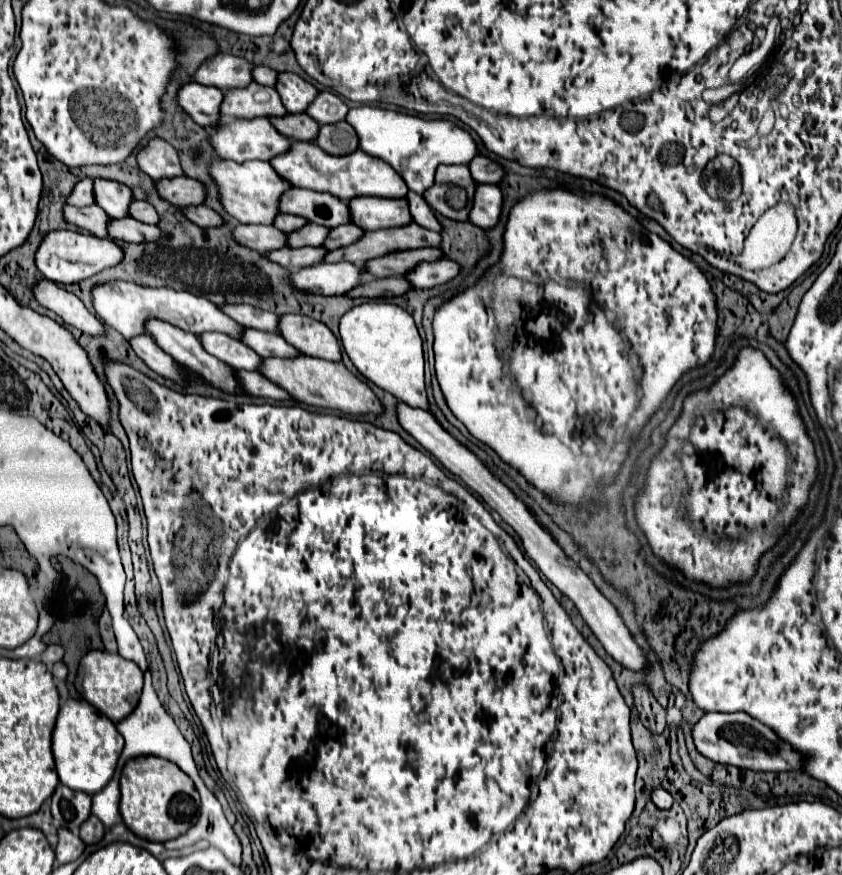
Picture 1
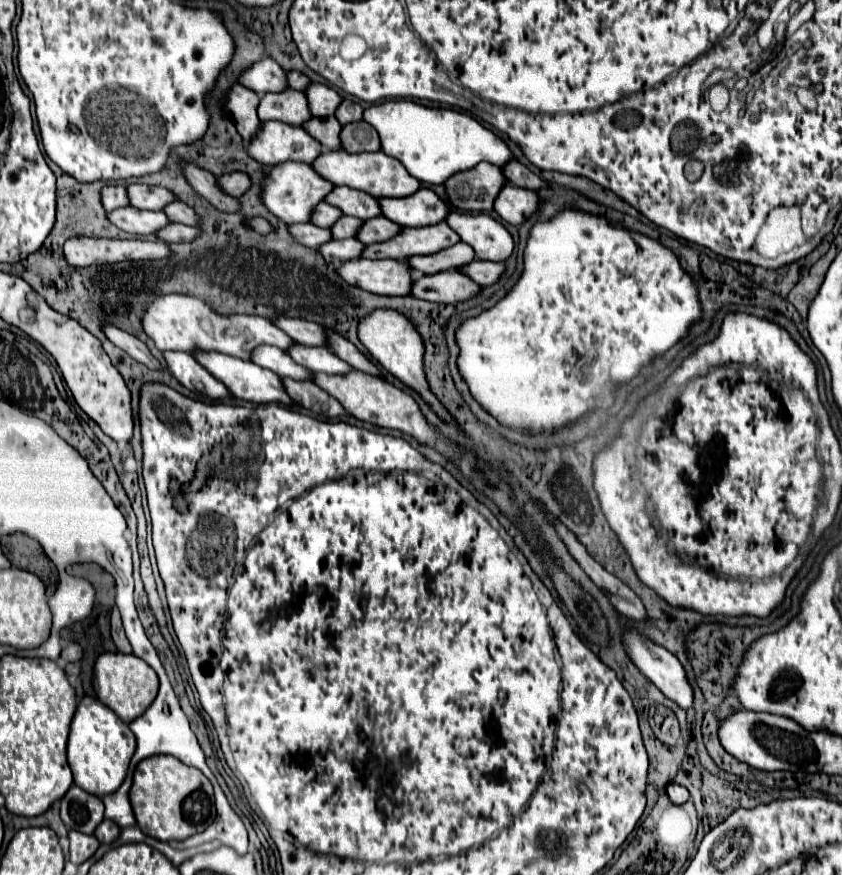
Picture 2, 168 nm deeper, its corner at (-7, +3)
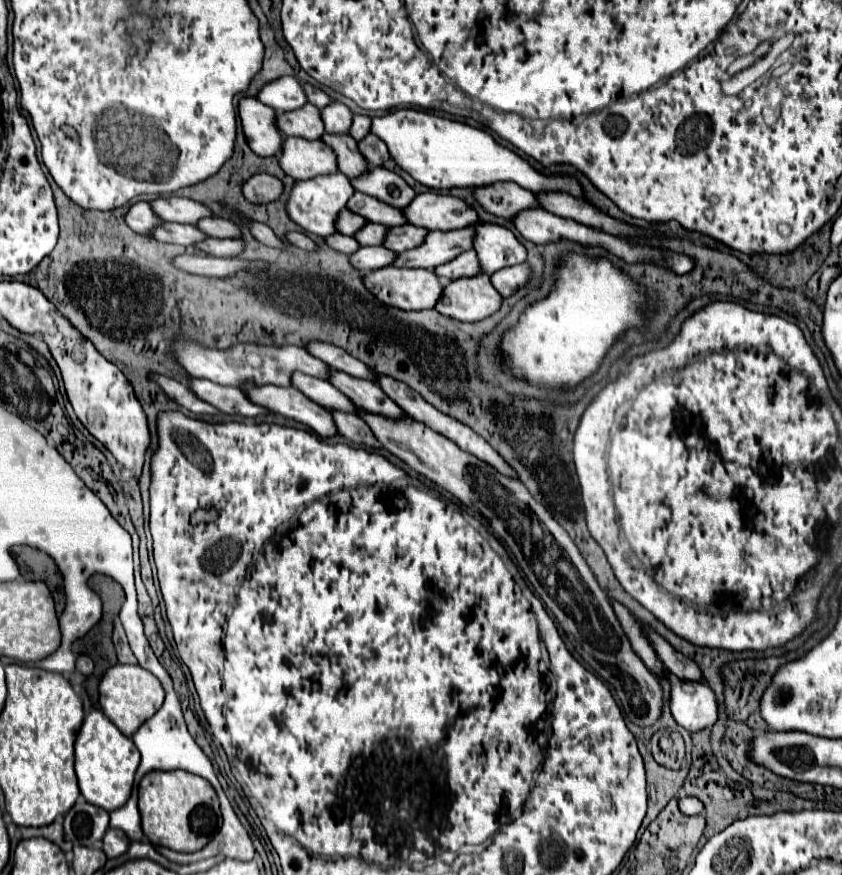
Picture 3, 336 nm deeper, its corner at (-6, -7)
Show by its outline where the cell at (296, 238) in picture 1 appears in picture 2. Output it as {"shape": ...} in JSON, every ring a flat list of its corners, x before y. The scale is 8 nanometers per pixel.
{"shape":[[345,215,345,217,341,217,341,219,337,221,337,225,333,225,333,227,331,227,331,231,333,231,333,239,357,237,357,233,359,233,359,229,361,229,361,227,363,227,363,221,361,221,361,219]]}

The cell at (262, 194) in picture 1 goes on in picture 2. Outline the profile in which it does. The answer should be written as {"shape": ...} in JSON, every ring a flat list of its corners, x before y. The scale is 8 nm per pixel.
{"shape":[[287,161,283,165,271,167,271,171,267,173,267,179,263,185,263,203,271,213,275,213,279,219,283,219,289,225,309,223,315,205,319,205,327,197,327,193,333,191,333,187,335,185,323,179,311,165]]}

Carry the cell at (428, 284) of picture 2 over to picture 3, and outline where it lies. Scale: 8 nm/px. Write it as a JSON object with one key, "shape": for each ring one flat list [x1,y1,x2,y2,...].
{"shape":[[480,273,444,285,436,311,458,321,480,321,500,309,502,297,490,285,490,277]]}

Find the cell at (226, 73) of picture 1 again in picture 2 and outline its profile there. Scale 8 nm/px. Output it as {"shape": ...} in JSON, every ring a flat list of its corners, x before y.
{"shape":[[271,57,251,65,239,77,239,83,249,87,251,91,259,93,259,97,263,97,265,93,281,93,281,91,289,89,287,71,277,61,273,61]]}

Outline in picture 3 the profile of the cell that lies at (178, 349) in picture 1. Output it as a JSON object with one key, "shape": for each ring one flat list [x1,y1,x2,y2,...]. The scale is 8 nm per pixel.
{"shape":[[246,383,242,385,242,391,252,403,268,409,270,413,294,419,316,431,320,437,336,435,336,425,330,413,294,387,250,387,250,383]]}

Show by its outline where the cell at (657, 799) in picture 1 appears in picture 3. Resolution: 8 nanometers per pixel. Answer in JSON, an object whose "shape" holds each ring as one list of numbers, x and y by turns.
{"shape":[[680,797,678,799,678,809,684,815,698,815,702,811,702,803,696,797]]}

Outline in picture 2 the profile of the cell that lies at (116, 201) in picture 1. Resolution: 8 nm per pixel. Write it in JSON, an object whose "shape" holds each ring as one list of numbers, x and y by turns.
{"shape":[[129,185,127,187,131,205,149,211,163,211,165,205,177,201,175,193,165,187,149,187,149,185]]}

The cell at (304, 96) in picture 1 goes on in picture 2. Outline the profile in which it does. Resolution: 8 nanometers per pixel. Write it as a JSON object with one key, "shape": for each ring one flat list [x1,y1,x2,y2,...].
{"shape":[[311,83,307,87,307,99,309,99,309,105,311,105,311,113,313,117,329,117,329,115,335,115,337,107,341,105,341,95,327,87,327,85,321,85,321,83]]}

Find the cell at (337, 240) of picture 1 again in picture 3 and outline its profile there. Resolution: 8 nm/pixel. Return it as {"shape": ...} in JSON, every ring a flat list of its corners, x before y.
{"shape":[[402,225,402,227,390,227,386,231,386,239,384,239,384,247,394,251,394,253,402,253,408,249,418,247,424,237,426,237,426,229,422,227,412,227,412,225]]}

